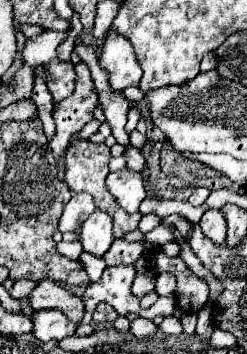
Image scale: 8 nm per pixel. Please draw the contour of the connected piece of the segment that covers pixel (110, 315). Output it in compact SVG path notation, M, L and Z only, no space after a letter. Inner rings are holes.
M101 302L96 306L92 318L93 321L98 323L102 322L113 323L118 316L119 316L118 313L114 310L114 308L111 305L105 302Z

